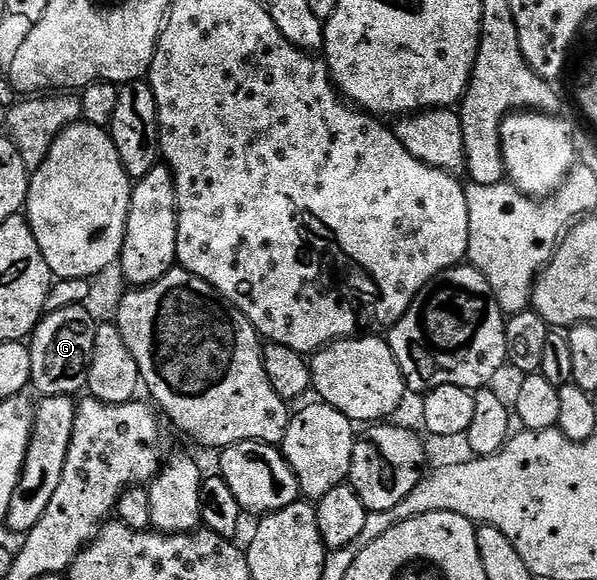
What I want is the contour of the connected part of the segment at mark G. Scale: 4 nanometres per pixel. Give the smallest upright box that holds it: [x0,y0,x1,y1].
[29,306,97,397]

